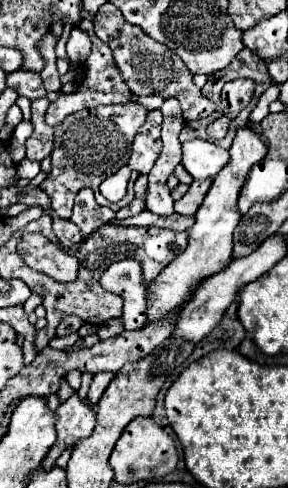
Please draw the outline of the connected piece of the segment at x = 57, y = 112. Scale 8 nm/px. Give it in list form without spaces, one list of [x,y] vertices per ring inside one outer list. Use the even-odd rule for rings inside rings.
[[[85,18],[85,20],[79,24],[79,28],[81,28],[83,32],[87,32],[87,36],[91,38],[93,48],[91,48],[91,54],[89,54],[87,62],[83,64],[83,76],[81,76],[81,80],[77,82],[77,84],[79,84],[79,92],[75,92],[75,94],[61,94],[55,102],[49,104],[47,116],[45,116],[45,122],[47,122],[49,126],[57,126],[65,116],[69,116],[69,114],[73,114],[73,112],[79,112],[79,110],[83,110],[83,108],[97,108],[97,106],[101,106],[101,104],[125,104],[125,102],[131,102],[129,98],[133,96],[133,94],[129,94],[129,90],[125,90],[125,82],[121,82],[121,74],[119,74],[119,70],[117,70],[117,66],[115,66],[115,62],[113,62],[111,50],[105,46],[105,42],[101,42],[101,40],[95,36],[91,18]]]

